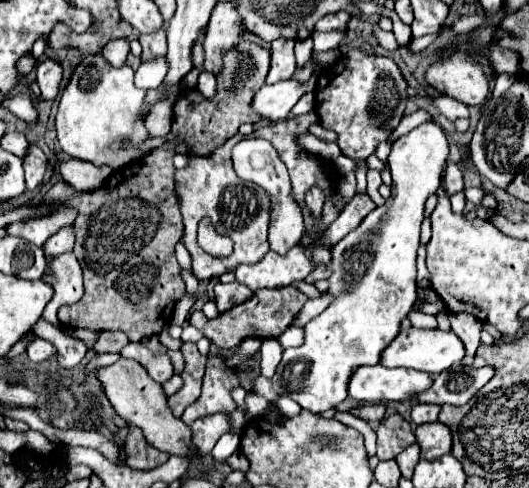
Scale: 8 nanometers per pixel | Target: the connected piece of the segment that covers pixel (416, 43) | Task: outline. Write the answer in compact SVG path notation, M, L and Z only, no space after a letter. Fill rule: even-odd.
M441 29L441 31L439 31L437 34L430 34L420 38L413 38L408 45L408 48L414 53L420 52L427 48L427 46L430 45L435 40L435 38L439 37L442 33L443 29Z

